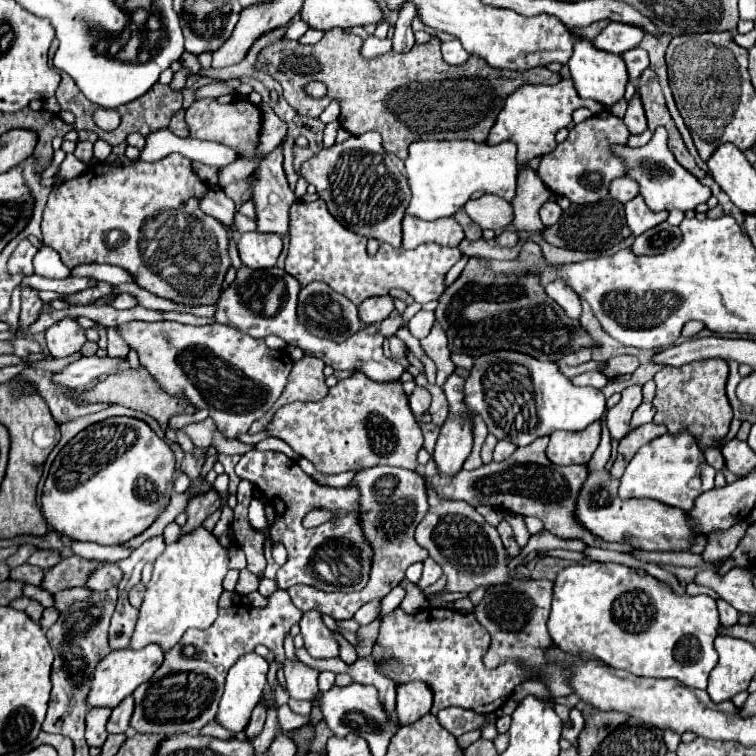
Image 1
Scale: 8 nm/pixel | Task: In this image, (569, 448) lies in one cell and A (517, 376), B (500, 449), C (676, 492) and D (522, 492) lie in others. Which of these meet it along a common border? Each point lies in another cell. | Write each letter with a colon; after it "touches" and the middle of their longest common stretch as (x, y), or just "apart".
A: touches (573, 431)
B: apart
C: apart
D: touches (556, 463)

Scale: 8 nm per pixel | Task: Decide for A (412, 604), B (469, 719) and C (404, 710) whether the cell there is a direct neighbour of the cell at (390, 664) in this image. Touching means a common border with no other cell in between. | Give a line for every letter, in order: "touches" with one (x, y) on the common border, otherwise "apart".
A: touches (409, 612)
B: touches (462, 708)
C: touches (426, 684)

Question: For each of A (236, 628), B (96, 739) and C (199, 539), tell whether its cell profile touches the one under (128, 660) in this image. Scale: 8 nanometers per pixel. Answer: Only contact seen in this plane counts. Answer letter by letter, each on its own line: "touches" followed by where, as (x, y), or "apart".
A: touches (151, 676)
B: touches (101, 706)
C: touches (147, 644)

